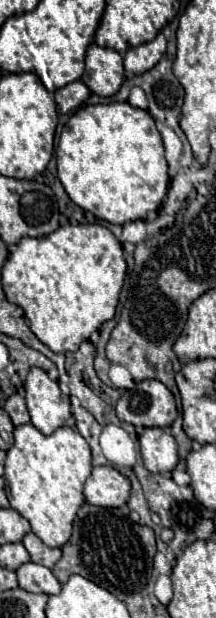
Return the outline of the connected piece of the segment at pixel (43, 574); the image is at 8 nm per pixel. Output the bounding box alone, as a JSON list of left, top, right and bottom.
[16,563,60,595]

